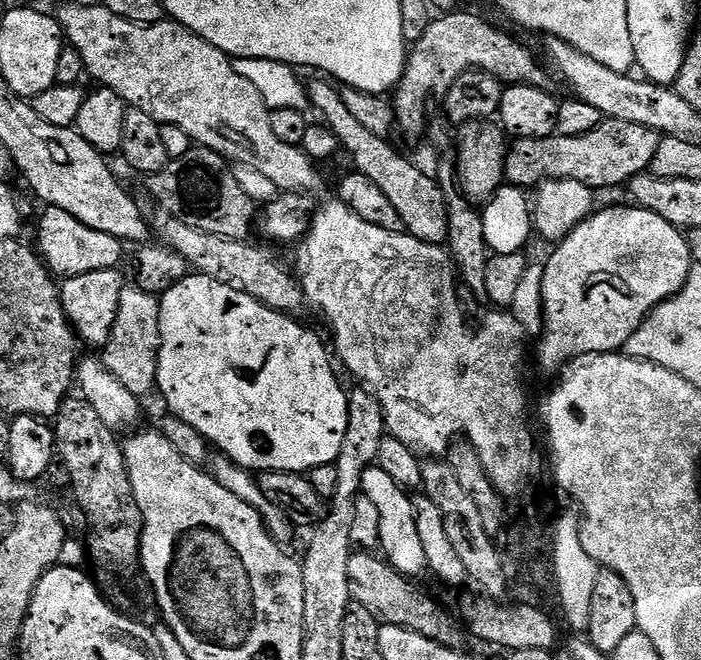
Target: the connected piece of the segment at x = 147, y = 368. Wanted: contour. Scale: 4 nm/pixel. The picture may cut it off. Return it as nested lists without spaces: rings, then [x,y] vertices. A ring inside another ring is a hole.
[[[126,286],[122,298],[118,298],[118,314],[114,318],[114,330],[102,349],[102,359],[106,370],[130,394],[147,398],[156,388],[158,370],[158,350],[160,349],[160,302],[157,297],[135,286]]]

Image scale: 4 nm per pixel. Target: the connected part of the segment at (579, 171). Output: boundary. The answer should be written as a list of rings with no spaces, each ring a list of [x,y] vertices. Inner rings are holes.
[[[610,119],[590,130],[590,134],[513,139],[504,157],[504,179],[525,190],[535,189],[546,180],[577,180],[593,190],[616,188],[619,184],[621,187],[651,169],[661,139],[660,133],[646,126]]]

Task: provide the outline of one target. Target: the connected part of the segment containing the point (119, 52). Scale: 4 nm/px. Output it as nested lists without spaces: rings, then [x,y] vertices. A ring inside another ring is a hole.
[[[61,3],[58,11],[60,31],[64,39],[78,54],[82,54],[85,73],[93,76],[99,87],[114,90],[125,105],[137,108],[160,125],[178,126],[178,130],[186,130],[193,145],[208,148],[217,152],[225,161],[233,160],[233,165],[258,170],[281,193],[307,193],[307,188],[316,184],[317,165],[310,159],[302,148],[286,146],[271,132],[270,109],[254,90],[254,86],[242,74],[238,74],[233,57],[227,56],[218,46],[210,46],[202,38],[198,38],[189,28],[183,28],[171,18],[165,18],[156,24],[142,26],[134,22],[126,22],[126,18],[118,18],[118,14],[110,14],[103,6],[70,6]]]

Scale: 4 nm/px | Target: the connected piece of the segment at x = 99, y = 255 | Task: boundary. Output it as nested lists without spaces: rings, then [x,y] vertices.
[[[45,207],[40,216],[40,225],[36,228],[36,240],[40,243],[39,255],[48,266],[49,272],[56,278],[67,278],[78,274],[90,274],[93,270],[119,269],[120,259],[124,256],[125,245],[110,234],[102,234],[102,230],[90,230],[90,226],[82,226],[74,214],[66,214],[66,210]]]

